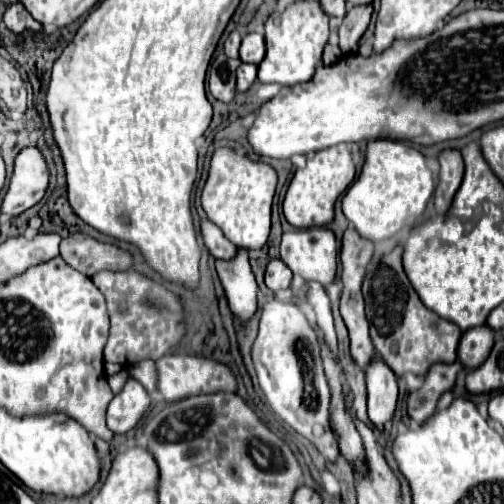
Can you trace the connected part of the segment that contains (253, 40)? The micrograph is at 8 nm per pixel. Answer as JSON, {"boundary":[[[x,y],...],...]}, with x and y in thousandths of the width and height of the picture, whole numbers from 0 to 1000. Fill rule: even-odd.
{"boundary":[[[488,67],[476,91],[476,119],[496,127],[516,127],[524,115],[524,71],[520,67]]]}

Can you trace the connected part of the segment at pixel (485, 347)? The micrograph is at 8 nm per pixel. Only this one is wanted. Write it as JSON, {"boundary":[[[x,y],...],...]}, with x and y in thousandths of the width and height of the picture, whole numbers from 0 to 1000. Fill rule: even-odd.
{"boundary":[[[968,647],[925,655],[909,683],[909,718],[921,730],[952,726],[972,702],[976,683],[980,683],[980,659]]]}

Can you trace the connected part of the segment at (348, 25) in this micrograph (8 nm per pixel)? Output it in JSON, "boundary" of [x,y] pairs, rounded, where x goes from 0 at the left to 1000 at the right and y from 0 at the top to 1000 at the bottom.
{"boundary":[[[702,12],[687,24],[683,44],[675,48],[675,79],[671,91],[679,107],[706,107],[710,103],[710,79],[726,63],[738,36],[738,12]]]}

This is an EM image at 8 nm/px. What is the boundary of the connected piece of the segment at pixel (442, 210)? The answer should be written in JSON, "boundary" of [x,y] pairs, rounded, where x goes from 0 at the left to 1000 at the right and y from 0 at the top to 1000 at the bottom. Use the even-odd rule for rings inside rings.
{"boundary":[[[881,298],[873,306],[873,365],[861,385],[861,409],[865,425],[885,425],[889,409],[897,405],[917,349],[921,349],[921,321],[909,298]]]}

